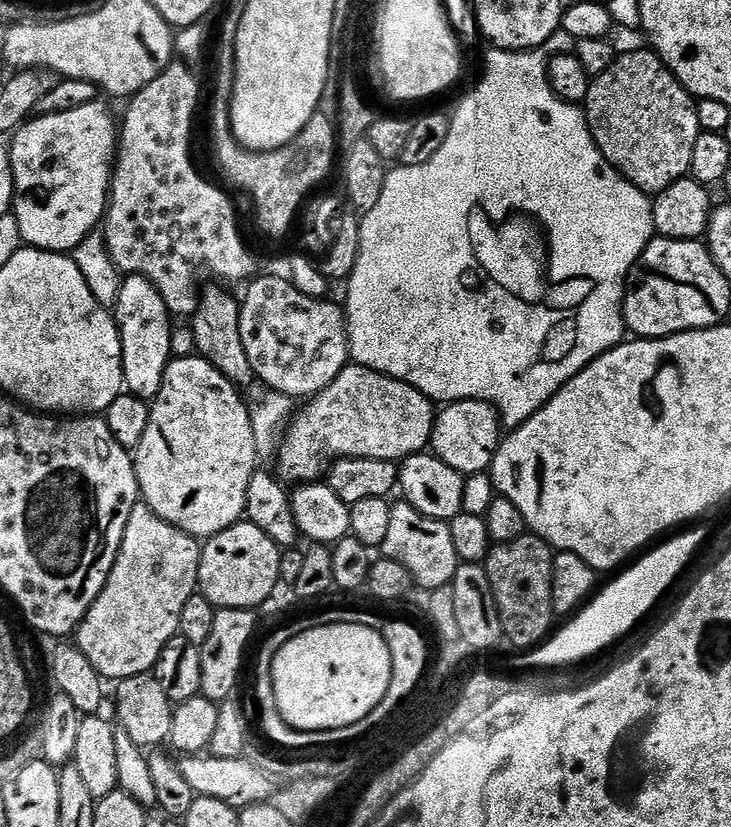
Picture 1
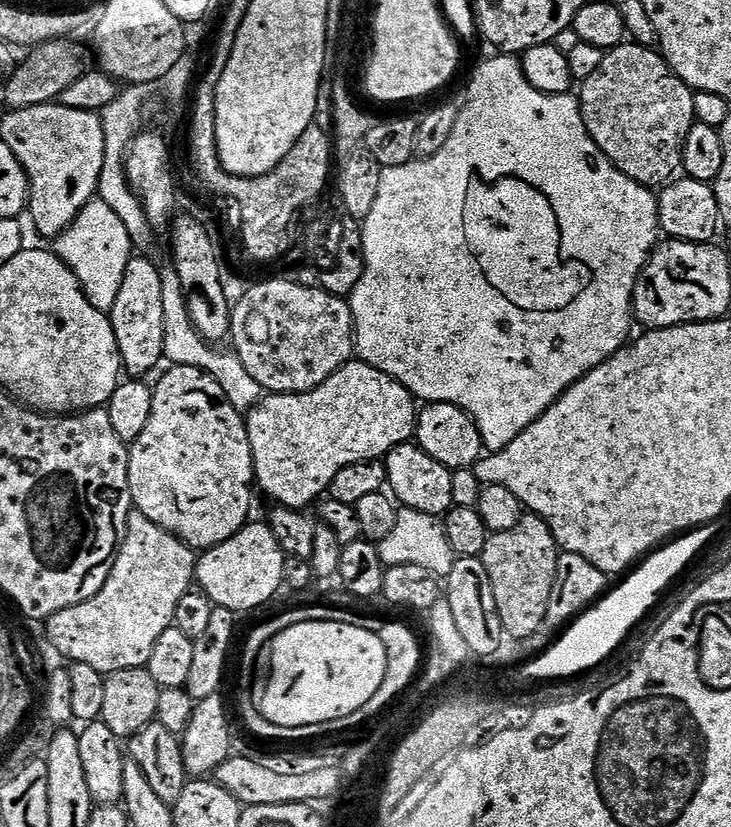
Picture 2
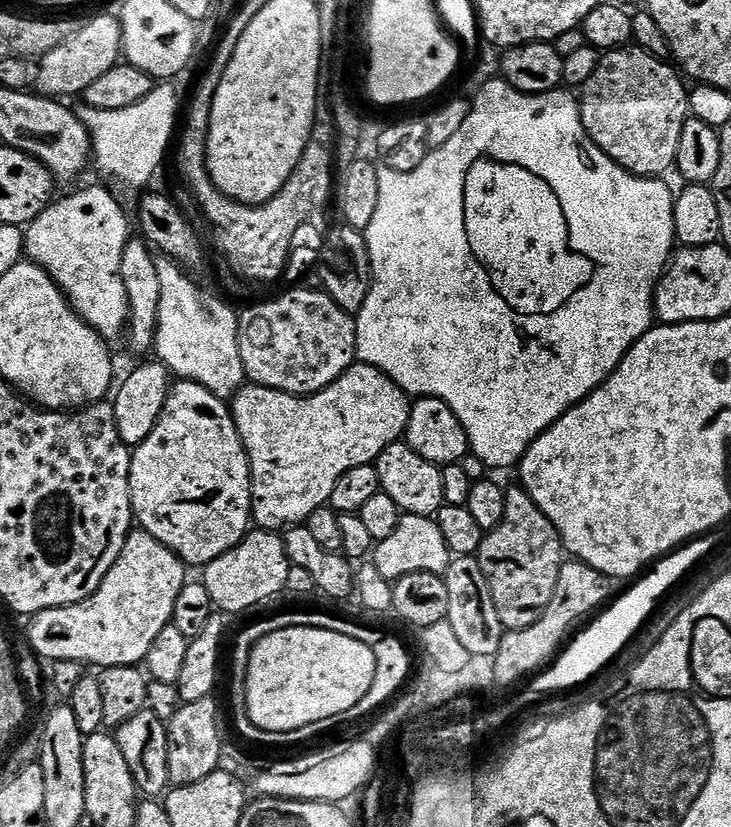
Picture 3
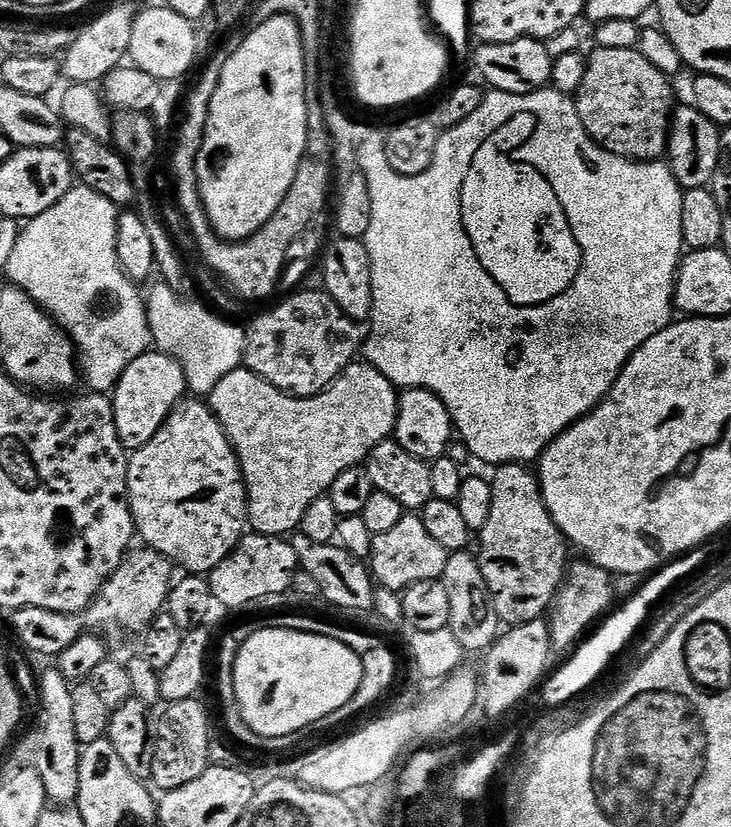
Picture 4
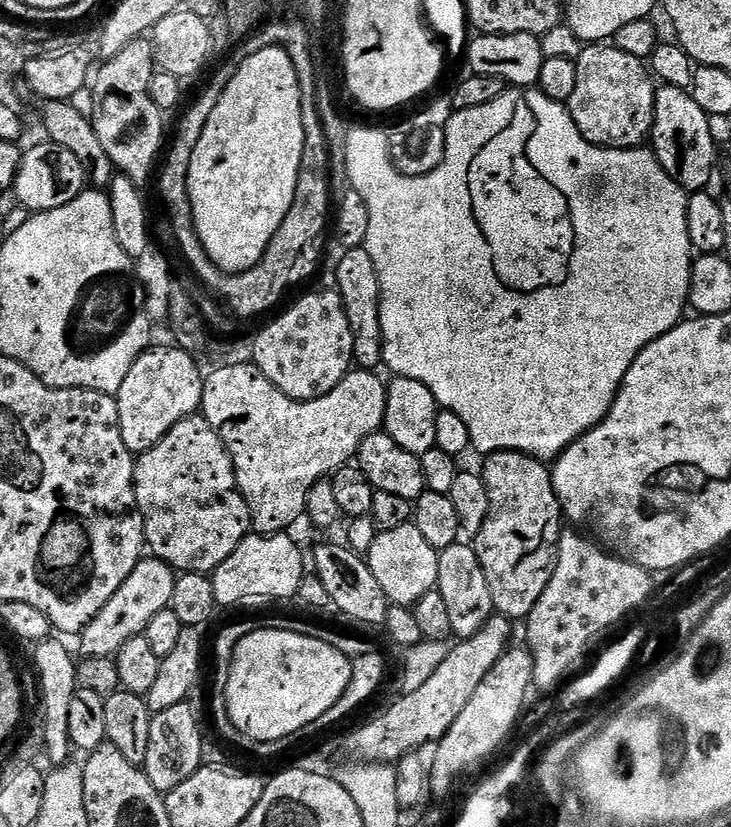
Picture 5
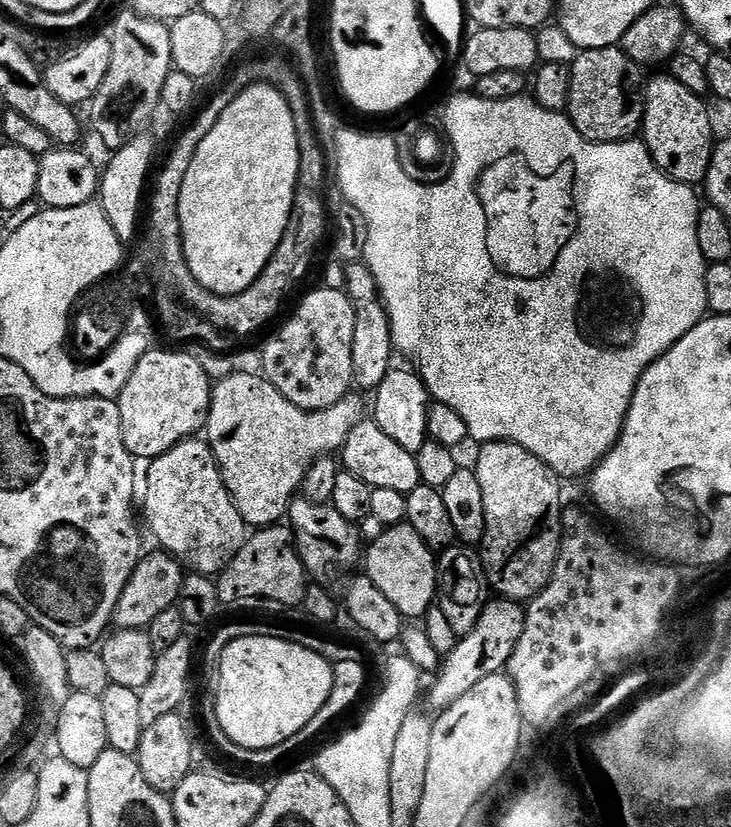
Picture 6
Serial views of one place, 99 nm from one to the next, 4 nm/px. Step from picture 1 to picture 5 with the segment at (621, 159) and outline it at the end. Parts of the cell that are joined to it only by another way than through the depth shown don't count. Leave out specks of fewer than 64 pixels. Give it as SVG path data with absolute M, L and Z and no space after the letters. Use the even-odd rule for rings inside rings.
M631 54L617 57L616 64L596 60L593 64L579 65L577 86L572 96L575 111L579 113L576 125L581 134L599 148L639 148L651 132L653 135L657 123L658 84L641 57Z

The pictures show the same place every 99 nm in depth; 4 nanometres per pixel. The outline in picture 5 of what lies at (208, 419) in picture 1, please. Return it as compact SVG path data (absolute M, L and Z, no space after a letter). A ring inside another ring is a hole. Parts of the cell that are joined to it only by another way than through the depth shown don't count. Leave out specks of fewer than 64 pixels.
M197 414L187 416L182 422L170 429L160 443L156 445L154 451L139 453L136 460L136 505L140 507L140 513L146 518L146 528L150 533L150 548L154 551L155 559L163 560L165 564L170 565L177 573L185 572L202 572L205 574L215 573L218 566L222 566L222 562L226 562L226 558L230 558L230 554L234 554L234 550L238 550L238 546L243 542L245 536L249 535L252 519L248 513L248 507L244 501L244 495L240 492L240 487L236 481L236 471L232 465L232 456L228 453L228 446L222 442L219 431L208 423L203 415ZM156 455L164 456L164 460L156 460ZM156 476L161 476L164 481L159 484ZM153 540L153 544L152 544Z

